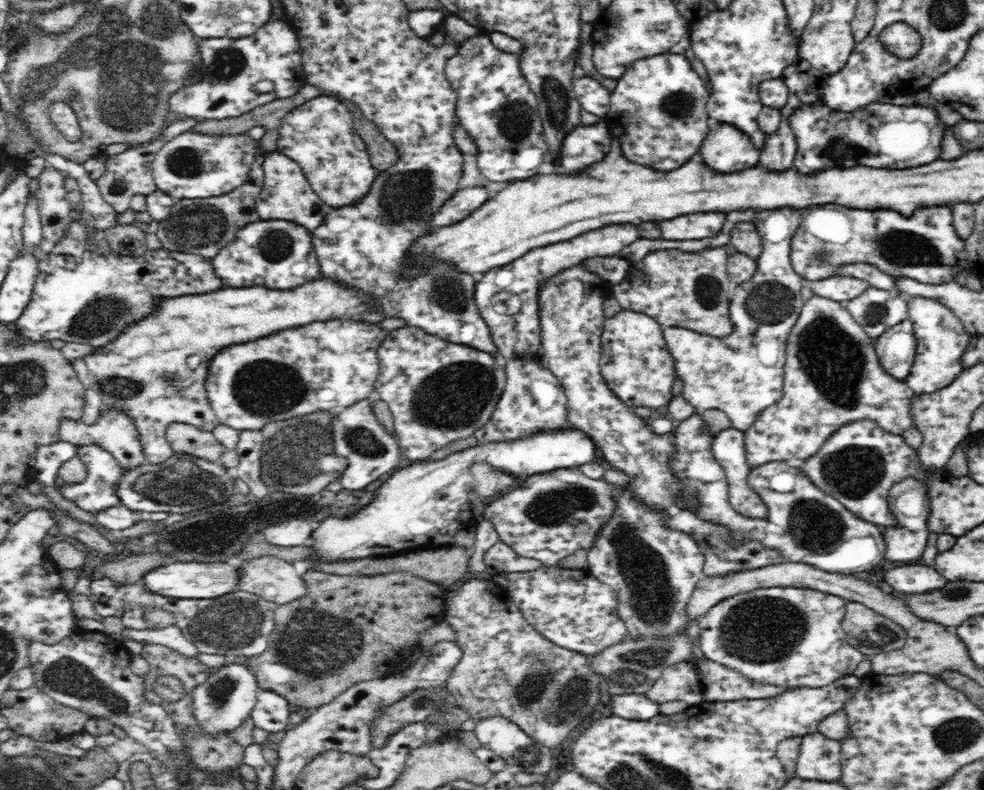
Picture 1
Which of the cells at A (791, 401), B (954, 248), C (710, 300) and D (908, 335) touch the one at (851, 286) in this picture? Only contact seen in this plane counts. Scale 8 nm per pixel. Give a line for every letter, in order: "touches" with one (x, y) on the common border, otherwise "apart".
A: touches (829, 299)
B: touches (819, 279)
C: apart
D: apart

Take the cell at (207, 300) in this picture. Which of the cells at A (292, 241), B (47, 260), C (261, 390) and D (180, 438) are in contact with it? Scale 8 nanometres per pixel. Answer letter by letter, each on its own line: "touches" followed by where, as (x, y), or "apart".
A: touches (271, 288)
B: touches (158, 308)
C: touches (252, 341)
D: touches (185, 423)

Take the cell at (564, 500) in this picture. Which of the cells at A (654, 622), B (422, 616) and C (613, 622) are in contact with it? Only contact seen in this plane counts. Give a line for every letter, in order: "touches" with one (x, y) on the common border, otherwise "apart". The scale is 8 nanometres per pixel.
A: touches (609, 518)
B: apart
C: touches (549, 565)

